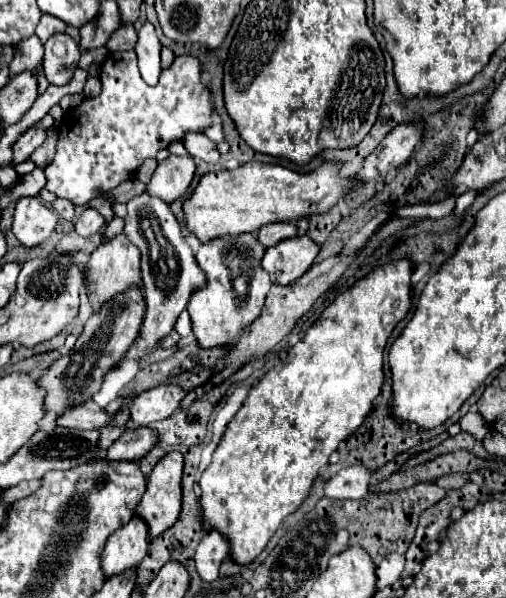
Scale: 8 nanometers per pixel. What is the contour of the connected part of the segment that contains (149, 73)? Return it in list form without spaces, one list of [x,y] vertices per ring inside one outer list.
[[[144,23],[144,27],[138,31],[138,41],[136,41],[136,55],[138,55],[138,67],[144,77],[144,81],[154,87],[160,77],[160,41],[156,35],[156,29],[152,23]]]

